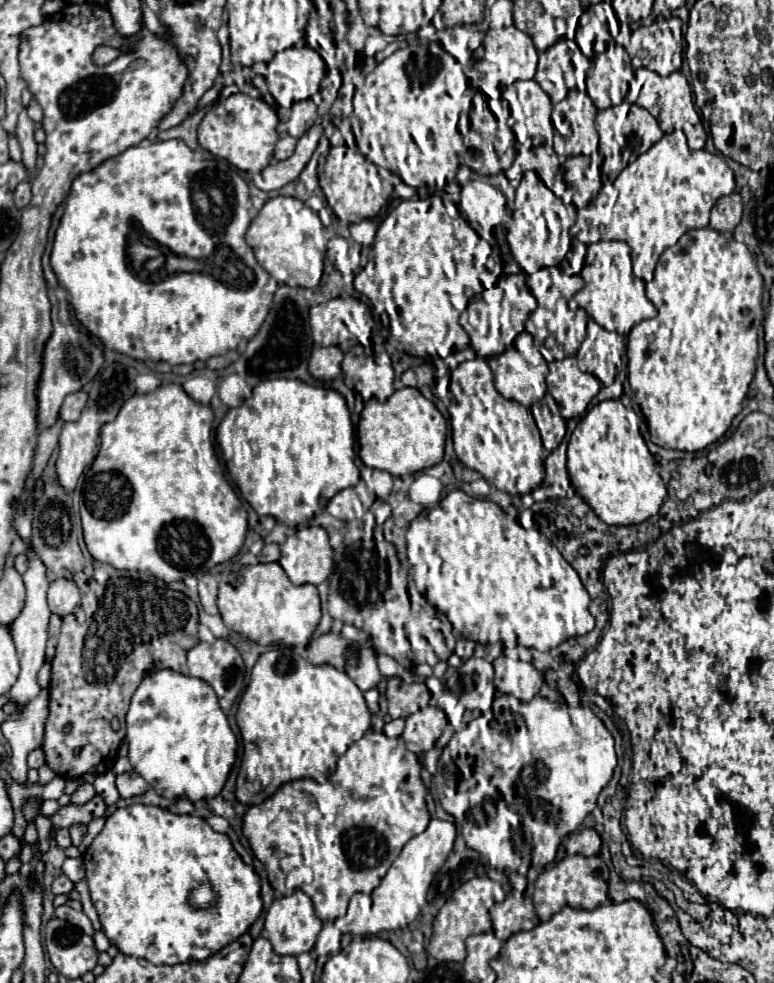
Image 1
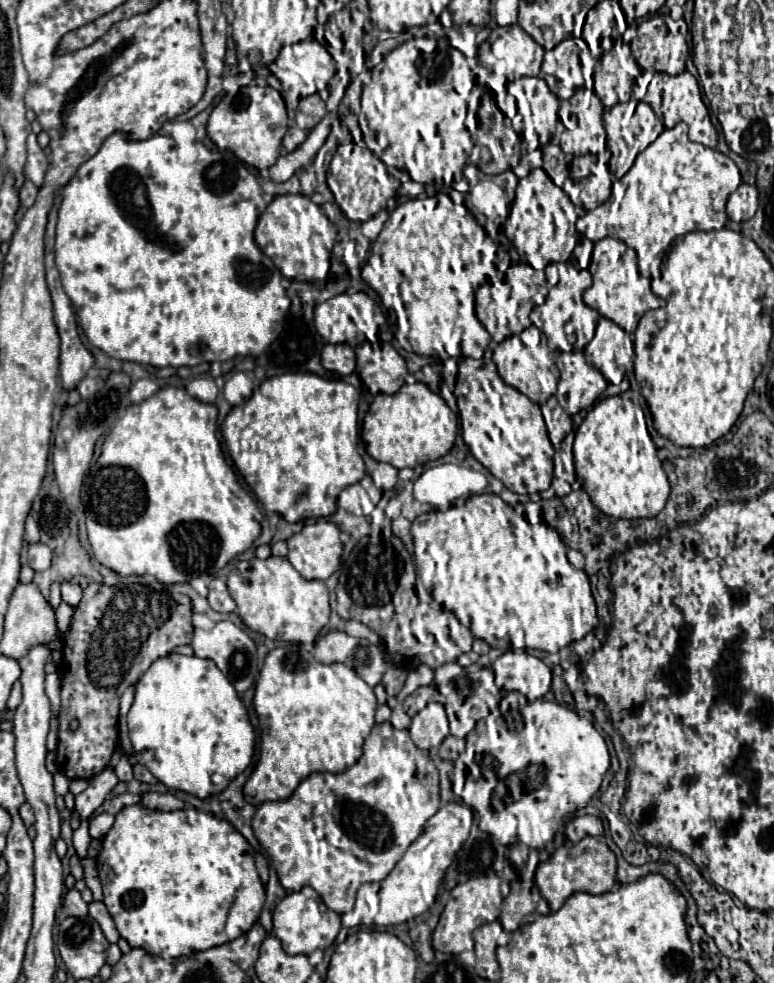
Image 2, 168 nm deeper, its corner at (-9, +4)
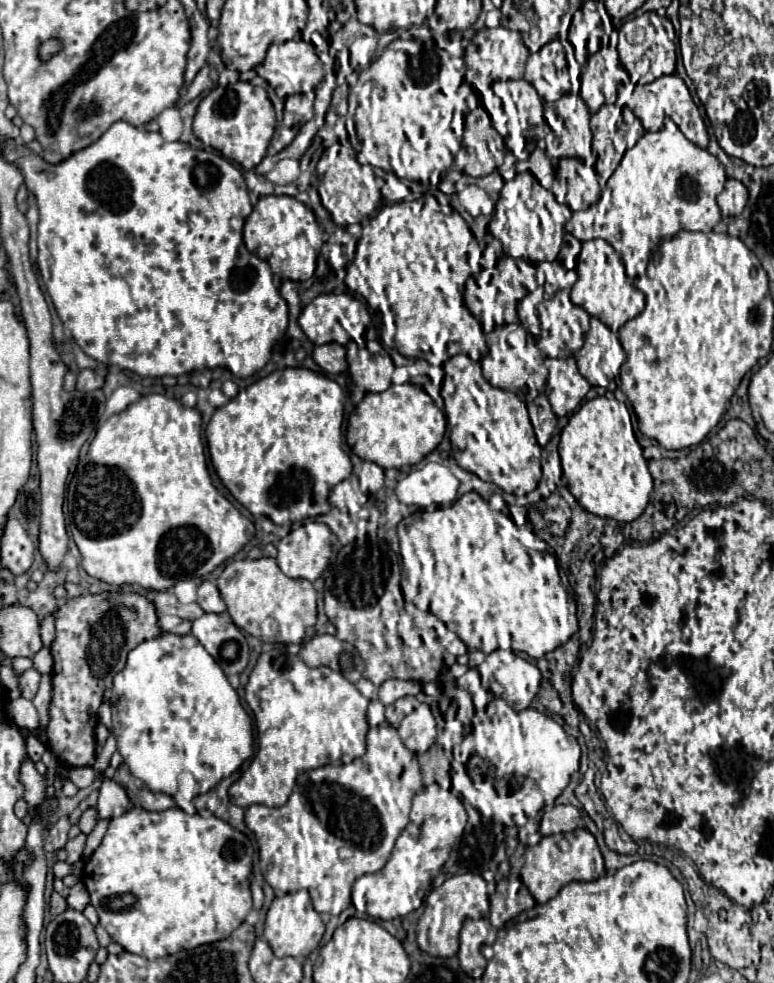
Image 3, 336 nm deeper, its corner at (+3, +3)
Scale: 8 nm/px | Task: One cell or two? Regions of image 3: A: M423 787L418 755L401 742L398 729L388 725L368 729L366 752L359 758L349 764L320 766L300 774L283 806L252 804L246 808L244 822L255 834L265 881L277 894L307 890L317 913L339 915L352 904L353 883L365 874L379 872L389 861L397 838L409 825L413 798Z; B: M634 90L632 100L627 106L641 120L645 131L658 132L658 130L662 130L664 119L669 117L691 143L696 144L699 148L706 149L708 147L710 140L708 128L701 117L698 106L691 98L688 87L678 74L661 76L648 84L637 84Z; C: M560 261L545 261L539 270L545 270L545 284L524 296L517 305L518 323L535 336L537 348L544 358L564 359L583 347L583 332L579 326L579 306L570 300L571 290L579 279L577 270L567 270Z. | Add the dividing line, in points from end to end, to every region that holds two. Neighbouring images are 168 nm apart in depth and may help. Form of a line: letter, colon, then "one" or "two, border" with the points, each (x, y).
A: one
B: one
C: one

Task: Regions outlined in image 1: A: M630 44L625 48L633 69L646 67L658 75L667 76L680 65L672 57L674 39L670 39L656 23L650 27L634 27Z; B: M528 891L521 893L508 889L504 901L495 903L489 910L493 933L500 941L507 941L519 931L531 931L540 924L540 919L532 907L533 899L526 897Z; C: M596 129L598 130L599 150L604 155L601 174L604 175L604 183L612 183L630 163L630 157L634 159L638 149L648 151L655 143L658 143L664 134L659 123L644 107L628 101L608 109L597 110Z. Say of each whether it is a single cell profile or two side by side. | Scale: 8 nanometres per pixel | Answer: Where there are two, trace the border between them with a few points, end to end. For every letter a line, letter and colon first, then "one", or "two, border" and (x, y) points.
A: one
B: one
C: one

